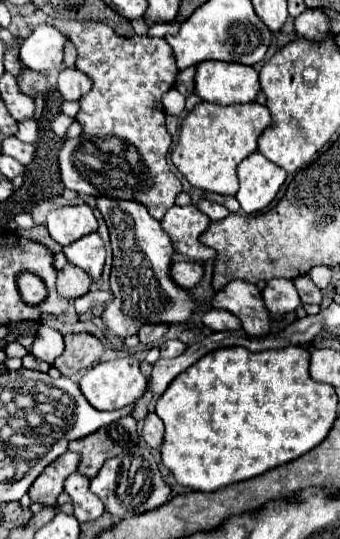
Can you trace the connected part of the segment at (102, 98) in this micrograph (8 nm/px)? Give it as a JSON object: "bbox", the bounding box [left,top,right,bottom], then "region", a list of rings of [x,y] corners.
{"bbox":[47,19,183,221],"region":[[[49,19],[47,23],[73,41],[73,45],[77,47],[75,67],[93,79],[93,89],[79,101],[81,111],[75,117],[75,121],[83,127],[83,133],[77,139],[67,139],[59,153],[59,171],[63,185],[91,197],[137,201],[147,207],[153,219],[161,221],[167,209],[175,205],[175,197],[183,191],[181,181],[169,171],[169,165],[165,161],[171,147],[171,135],[165,127],[165,109],[161,97],[175,87],[175,81],[179,77],[179,67],[169,43],[165,39],[139,35],[125,39],[99,21]]]}

